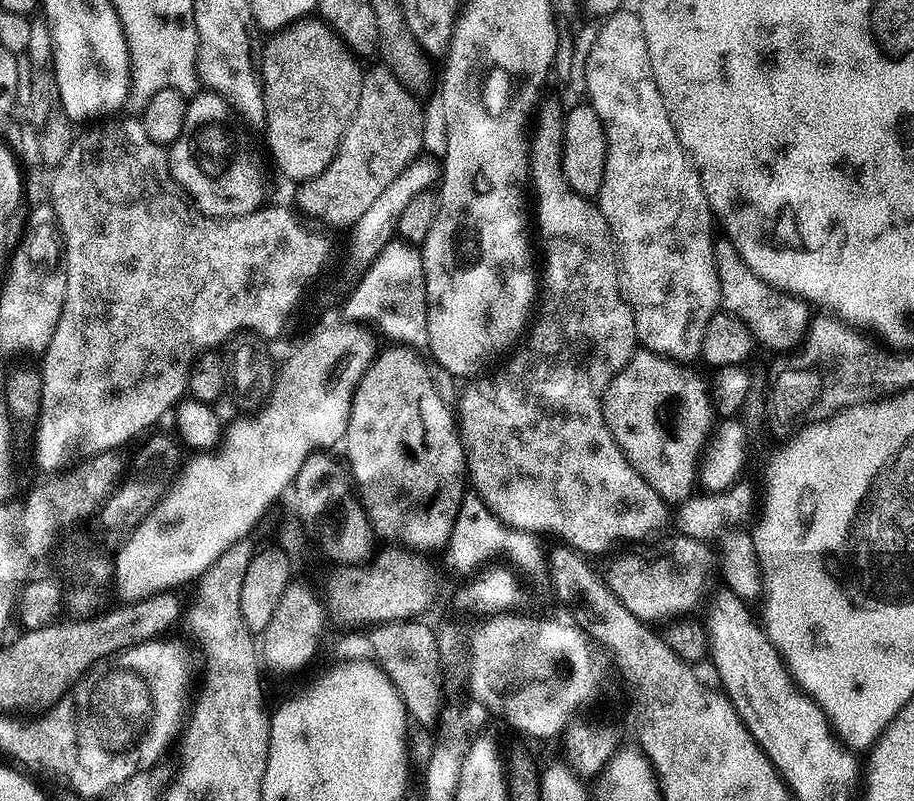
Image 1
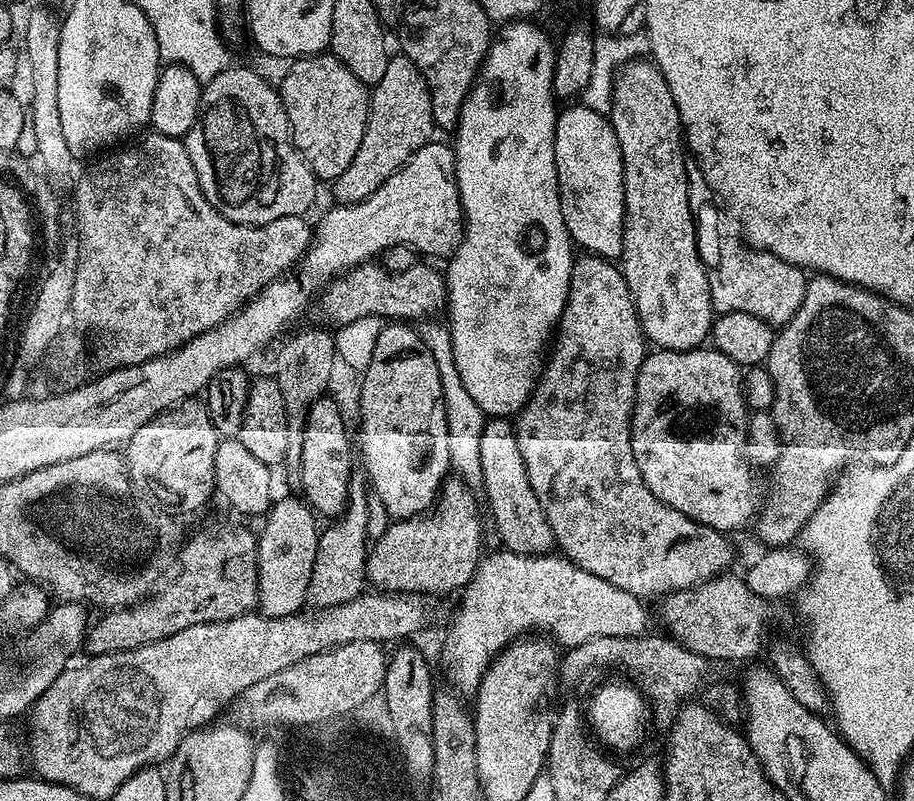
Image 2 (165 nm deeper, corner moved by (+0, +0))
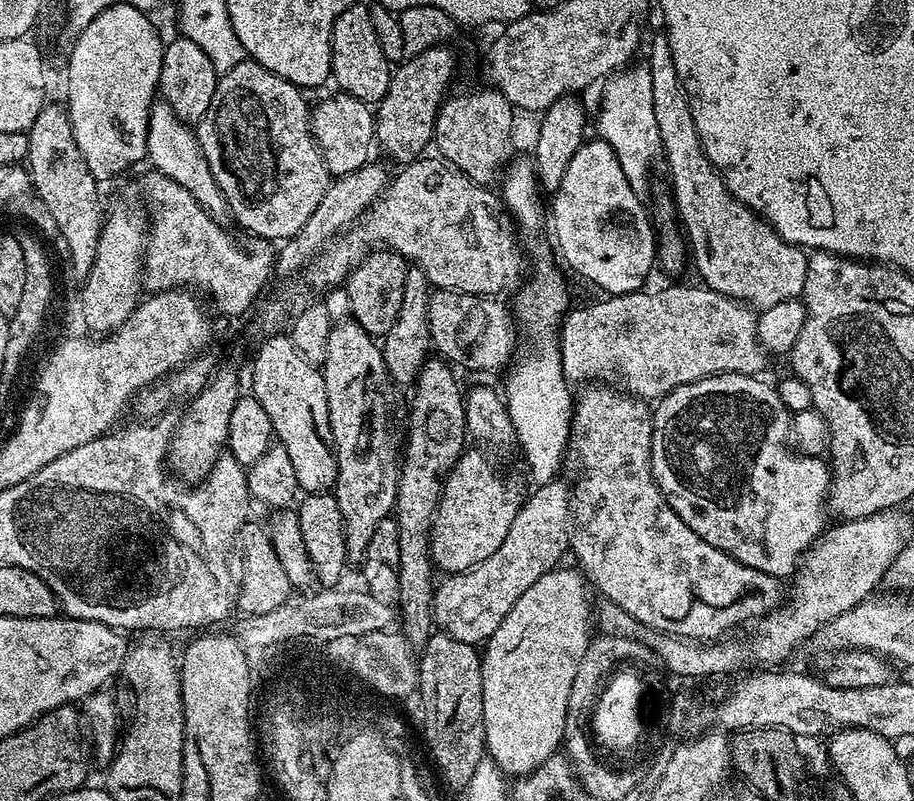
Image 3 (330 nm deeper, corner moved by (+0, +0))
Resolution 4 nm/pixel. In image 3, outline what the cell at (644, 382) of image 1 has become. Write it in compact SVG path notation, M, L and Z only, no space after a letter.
M727 372L721 376L707 376L698 382L690 382L660 397L652 412L652 477L656 479L656 485L660 487L665 502L672 507L674 514L678 514L678 518L682 518L682 522L686 522L686 526L690 526L690 530L698 534L698 538L733 556L747 568L785 578L784 576L791 577L795 573L804 553L825 531L824 516L826 517L826 501L830 487L830 468L819 456L805 456L792 448L792 452L788 449L788 442L790 446L790 437L793 435L793 413L783 404L777 389L760 379L764 378L759 375L747 376Z

